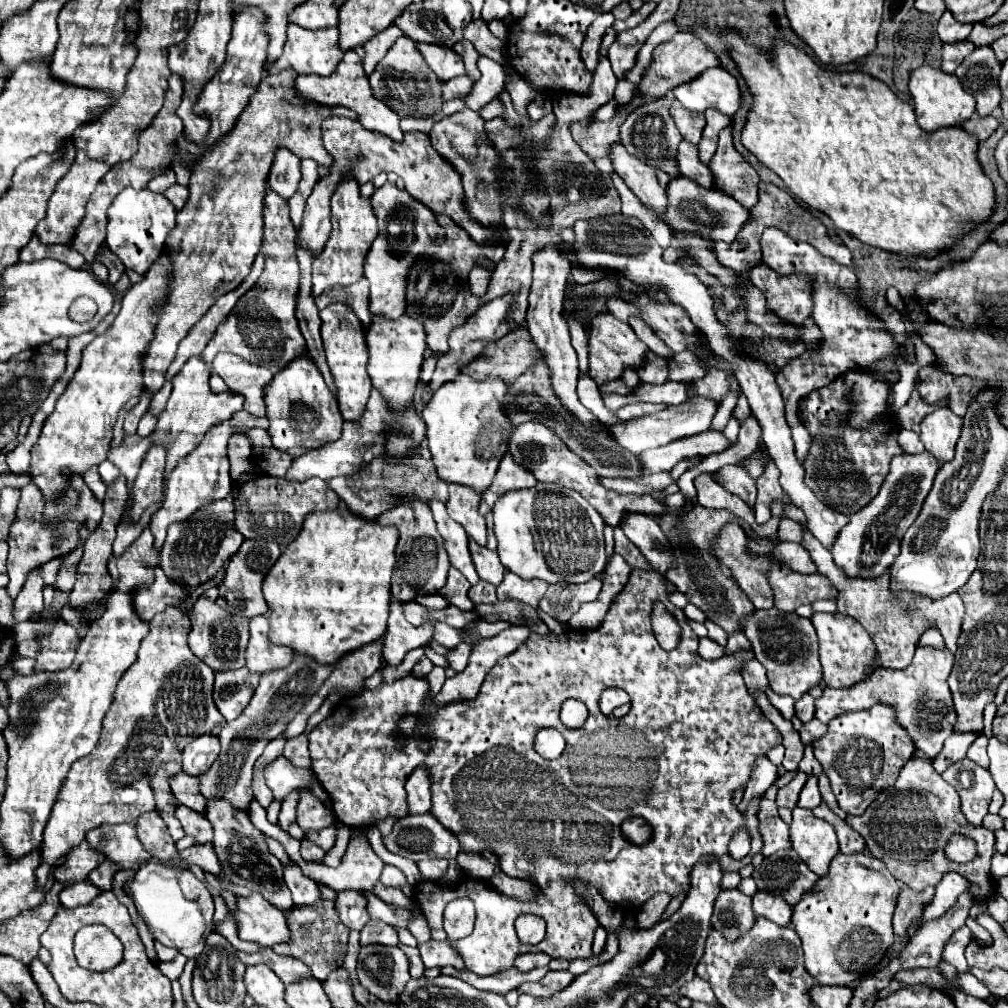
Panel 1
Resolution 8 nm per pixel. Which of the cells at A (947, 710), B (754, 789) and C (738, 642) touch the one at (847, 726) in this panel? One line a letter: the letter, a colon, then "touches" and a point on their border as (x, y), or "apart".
A: touches (894, 719)
B: apart
C: apart

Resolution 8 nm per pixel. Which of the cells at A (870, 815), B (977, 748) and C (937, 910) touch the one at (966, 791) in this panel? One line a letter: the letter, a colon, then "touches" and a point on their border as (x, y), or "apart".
A: touches (960, 802)
B: touches (976, 763)
C: apart

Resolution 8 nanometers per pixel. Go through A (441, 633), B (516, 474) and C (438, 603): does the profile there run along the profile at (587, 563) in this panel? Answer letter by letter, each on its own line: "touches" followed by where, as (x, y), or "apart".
A: apart
B: touches (510, 491)
C: apart

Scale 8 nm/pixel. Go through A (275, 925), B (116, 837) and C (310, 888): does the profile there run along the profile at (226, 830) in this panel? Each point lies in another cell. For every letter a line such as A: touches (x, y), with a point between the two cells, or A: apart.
A: touches (268, 901)
B: apart
C: touches (287, 885)

